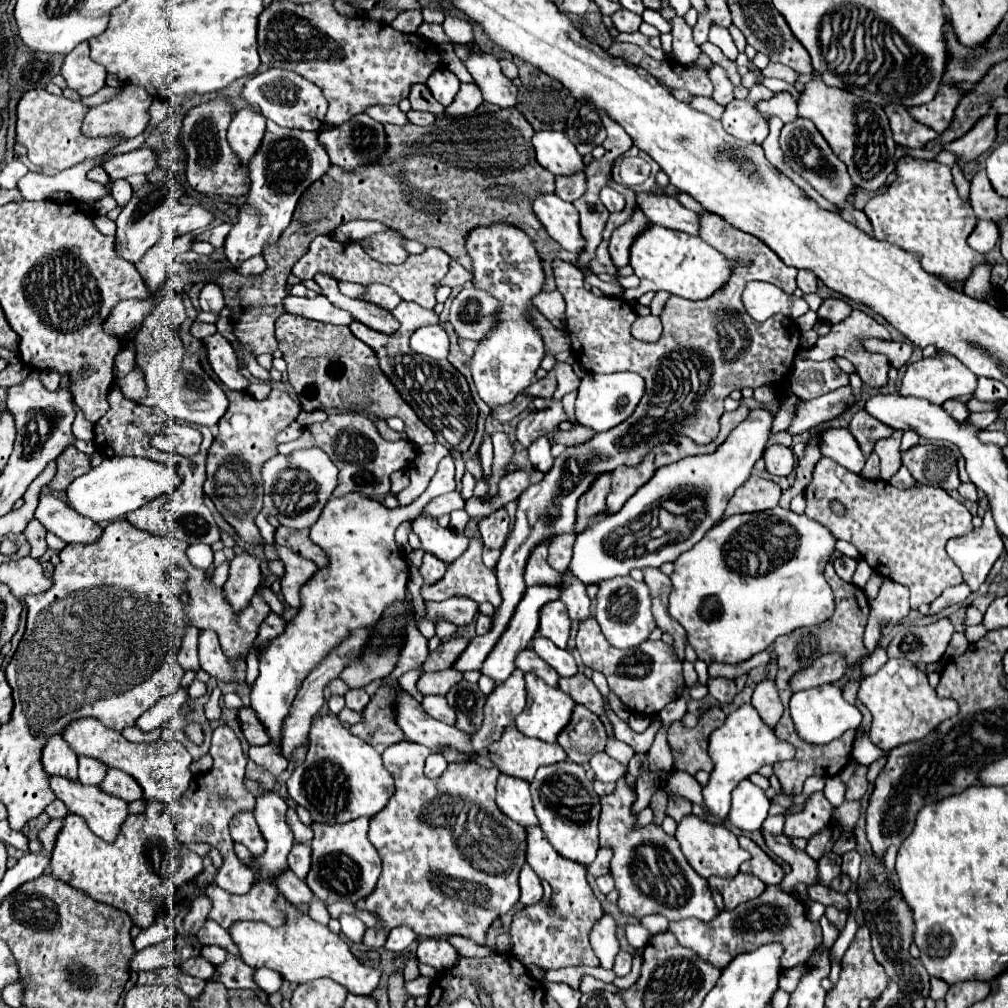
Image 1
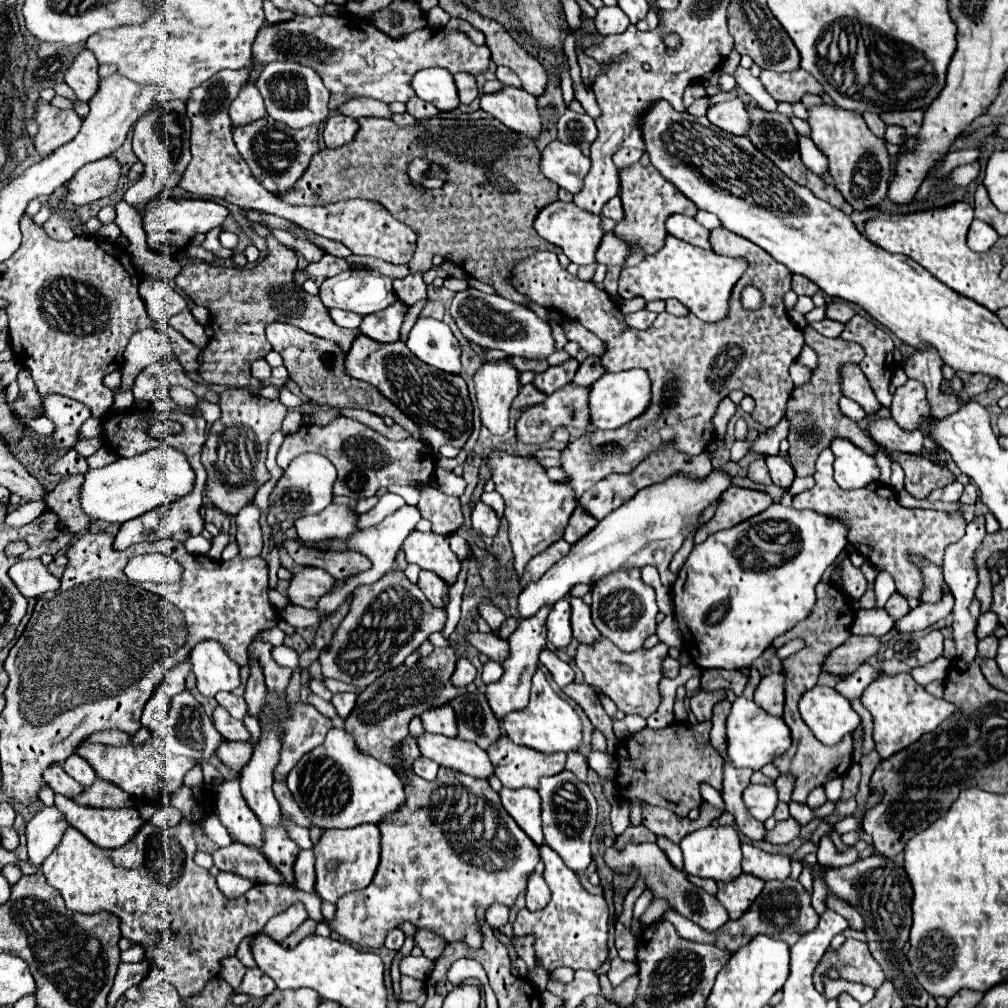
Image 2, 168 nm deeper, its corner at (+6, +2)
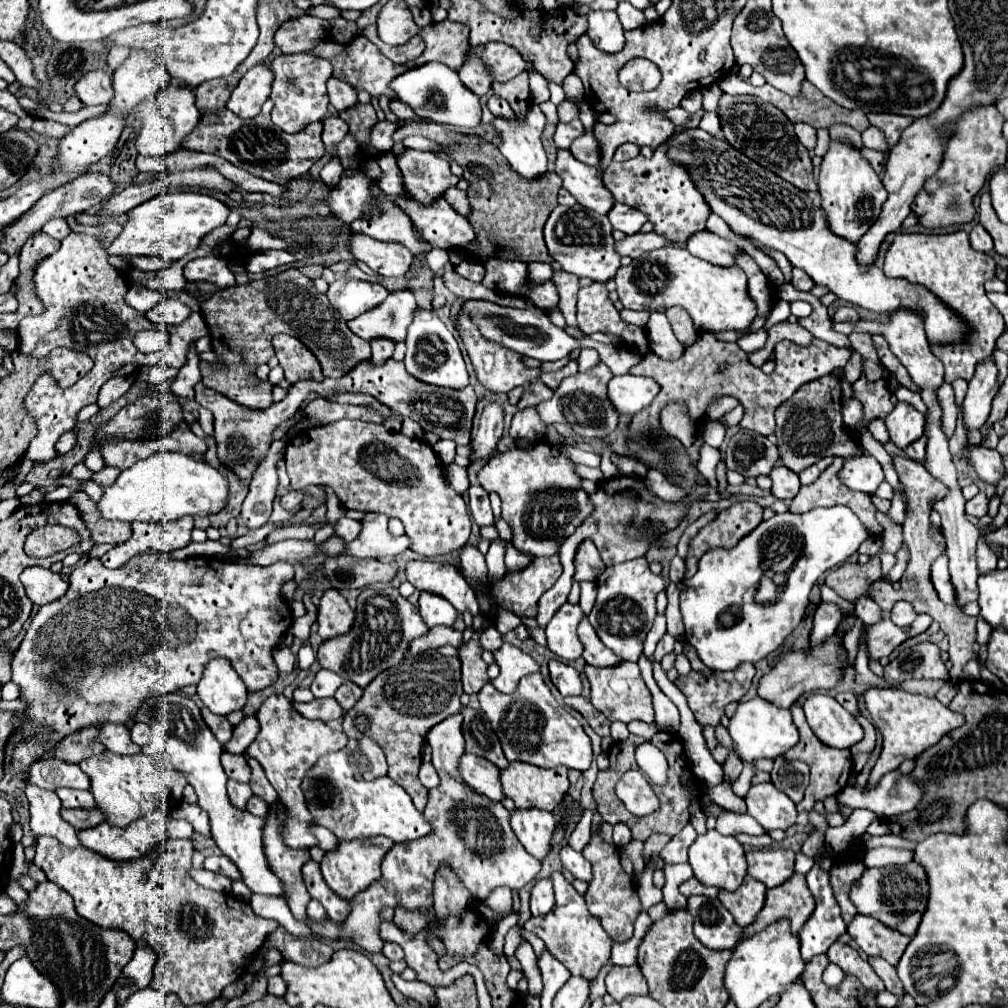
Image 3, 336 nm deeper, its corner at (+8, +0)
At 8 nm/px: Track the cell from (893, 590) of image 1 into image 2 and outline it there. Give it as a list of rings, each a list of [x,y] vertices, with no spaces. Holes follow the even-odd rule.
[[[894,592],[890,596],[890,600],[886,602],[884,610],[894,618],[894,620],[900,620],[902,616],[906,616],[906,612],[910,612],[910,606],[908,606],[908,600],[904,596],[900,596],[898,592]]]

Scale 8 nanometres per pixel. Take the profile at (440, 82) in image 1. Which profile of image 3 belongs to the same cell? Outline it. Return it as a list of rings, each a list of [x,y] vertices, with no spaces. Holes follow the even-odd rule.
[[[426,62],[408,70],[396,76],[390,82],[390,88],[396,94],[396,98],[408,104],[414,110],[414,114],[422,120],[430,120],[436,124],[452,124],[460,128],[476,128],[482,124],[480,98],[460,82],[458,72],[450,70],[442,62]]]

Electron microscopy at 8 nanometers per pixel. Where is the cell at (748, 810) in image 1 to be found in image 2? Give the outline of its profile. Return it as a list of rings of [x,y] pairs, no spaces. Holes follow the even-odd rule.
[[[748,784],[742,794],[742,800],[750,810],[750,814],[760,822],[770,818],[774,812],[774,806],[778,804],[776,788],[766,784]]]

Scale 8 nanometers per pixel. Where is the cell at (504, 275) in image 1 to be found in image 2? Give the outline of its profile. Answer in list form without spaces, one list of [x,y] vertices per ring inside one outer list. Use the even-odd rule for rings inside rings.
[[[510,358],[484,362],[474,372],[474,388],[482,424],[496,436],[508,432],[508,410],[520,390],[520,372],[512,366]]]

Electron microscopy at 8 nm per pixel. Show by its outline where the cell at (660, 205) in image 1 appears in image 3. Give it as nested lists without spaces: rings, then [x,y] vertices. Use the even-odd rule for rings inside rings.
[[[708,230],[692,234],[686,242],[686,250],[716,266],[734,266],[736,256],[744,254],[744,250],[738,244],[726,238],[720,238]]]

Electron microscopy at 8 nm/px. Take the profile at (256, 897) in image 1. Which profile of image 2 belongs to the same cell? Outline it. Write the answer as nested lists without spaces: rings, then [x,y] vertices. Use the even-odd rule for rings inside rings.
[[[182,820],[178,826],[172,828],[172,854],[170,854],[170,836],[166,830],[154,826],[152,822],[146,822],[134,840],[128,844],[104,850],[92,844],[80,830],[74,826],[68,826],[68,830],[62,836],[62,842],[56,846],[56,850],[44,860],[42,872],[64,898],[66,908],[80,912],[80,914],[94,914],[100,910],[108,910],[116,914],[122,922],[122,936],[128,938],[135,944],[140,944],[145,952],[146,958],[150,960],[150,972],[148,976],[138,984],[140,990],[158,986],[162,982],[172,984],[180,998],[198,994],[204,984],[218,974],[220,958],[234,956],[238,944],[254,934],[260,932],[266,922],[284,912],[294,902],[302,902],[310,914],[312,920],[322,922],[322,900],[316,894],[306,894],[292,886],[276,886],[276,884],[254,884],[244,896],[228,900],[216,886],[216,880],[208,874],[208,870],[194,864],[194,852],[196,844],[192,838],[192,828],[186,820]]]

